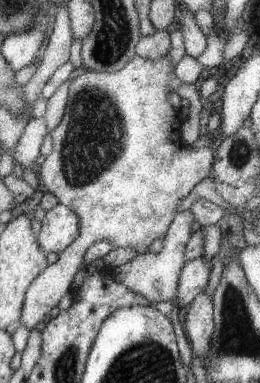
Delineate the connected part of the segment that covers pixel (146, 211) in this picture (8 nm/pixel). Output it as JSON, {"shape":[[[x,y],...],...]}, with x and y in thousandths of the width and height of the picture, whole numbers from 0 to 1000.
{"shape":[[[646,138],[612,157],[512,146],[446,188],[338,185],[269,214],[242,305],[192,347],[196,397],[138,446],[150,452],[150,488],[165,486],[212,512],[223,533],[304,564],[300,616],[223,663],[212,687],[173,695],[119,731],[88,768],[62,843],[119,862],[173,838],[192,809],[219,802],[227,783],[281,752],[281,723],[315,689],[319,663],[369,629],[412,627],[438,648],[504,648],[527,663],[562,658],[588,627],[635,614],[696,517],[712,517],[750,480],[800,460],[823,402],[815,386],[738,392],[696,379],[688,366],[685,292],[650,272],[642,251],[692,222],[665,193]]]}

